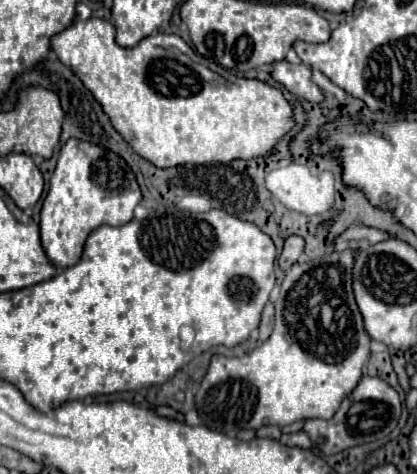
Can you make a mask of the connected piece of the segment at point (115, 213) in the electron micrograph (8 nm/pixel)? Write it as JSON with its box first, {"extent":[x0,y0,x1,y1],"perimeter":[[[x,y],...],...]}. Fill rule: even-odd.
{"extent":[40,138,142,268],"perimeter":[[[70,138],[60,148],[60,156],[52,172],[50,188],[40,212],[40,238],[46,256],[56,268],[68,268],[76,264],[76,260],[80,260],[80,252],[84,250],[84,240],[88,238],[88,232],[94,232],[100,224],[120,226],[130,222],[134,218],[134,208],[140,204],[140,200],[142,192],[136,184],[136,176],[132,176],[132,168],[128,168],[128,162],[122,156],[116,156],[116,152],[108,152],[100,144]]]}

